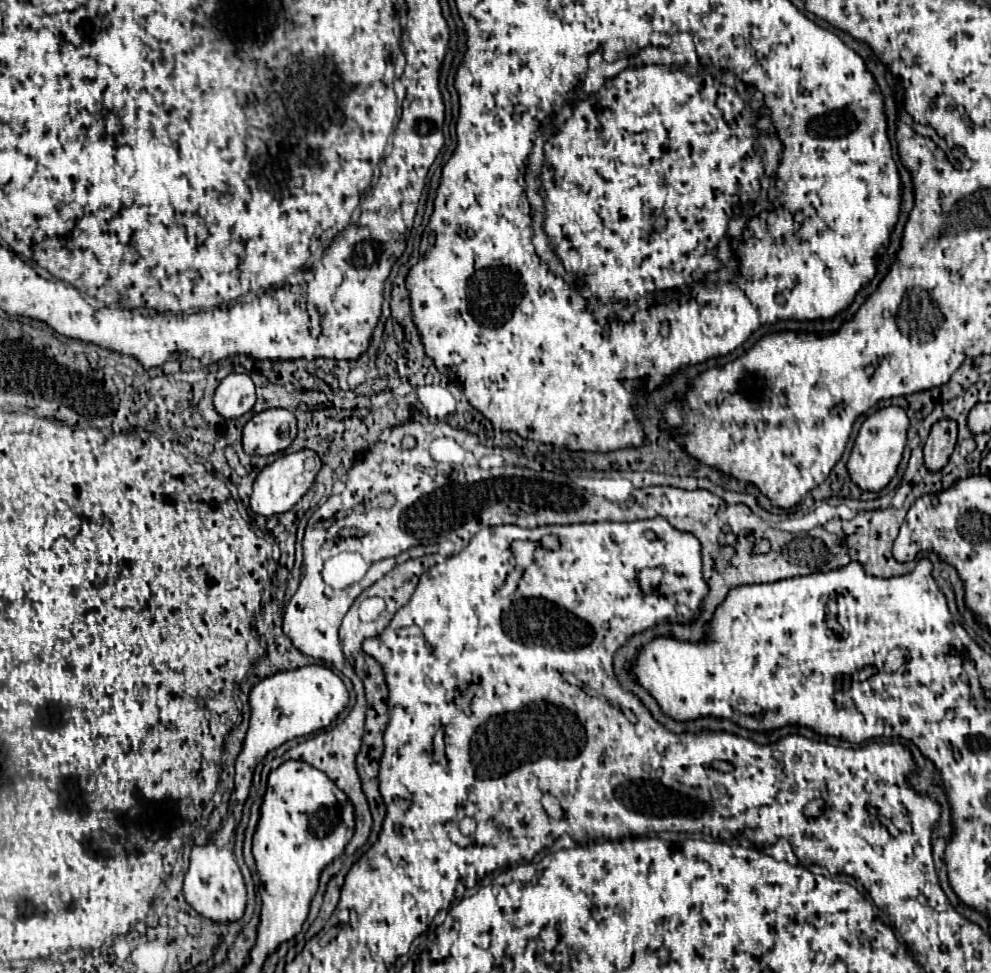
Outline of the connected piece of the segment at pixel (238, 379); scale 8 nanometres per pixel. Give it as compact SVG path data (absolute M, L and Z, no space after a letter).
M229 374L215 390L215 410L229 420L247 414L255 404L255 386L247 374Z

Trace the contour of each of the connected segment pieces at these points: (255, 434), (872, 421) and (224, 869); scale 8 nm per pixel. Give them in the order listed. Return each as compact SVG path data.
M285 408L255 414L243 428L243 450L253 456L269 456L285 450L297 436L297 418Z
M899 406L881 408L863 422L863 426L859 430L859 436L855 440L855 446L851 450L849 462L847 462L847 470L851 474L851 480L859 488L877 492L877 490L881 490L889 484L889 480L895 476L895 470L901 462L903 448L905 448L907 441L908 428L909 418L905 414L905 410L899 408Z
M233 841L225 846L193 846L191 848L191 864L189 870L185 874L185 898L187 902L201 912L201 916L209 916L211 920L217 922L231 922L231 920L239 920L245 912L245 884L243 884L243 876L239 872L239 866L233 858Z

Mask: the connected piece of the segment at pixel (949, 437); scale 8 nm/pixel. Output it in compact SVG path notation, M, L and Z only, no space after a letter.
M939 420L933 424L931 428L931 434L925 442L925 466L927 470L935 472L935 470L941 470L953 448L955 448L955 442L957 442L957 422L955 420Z

